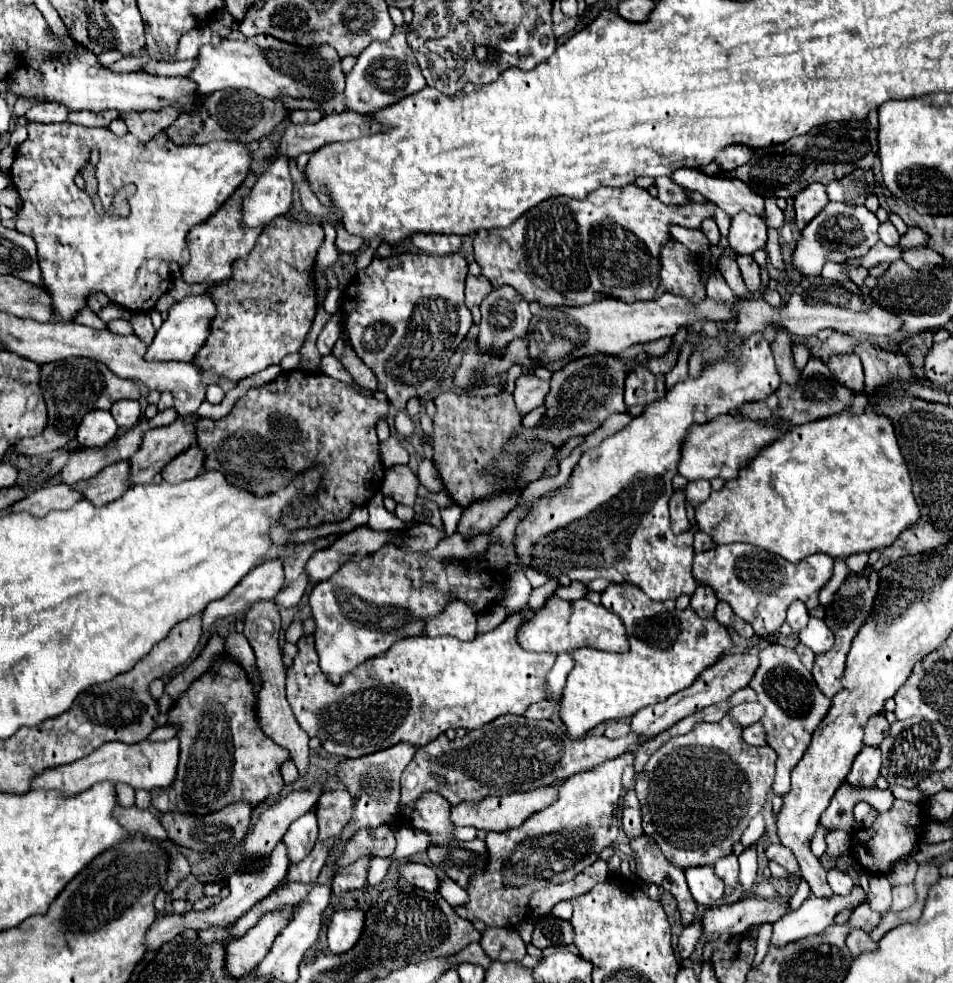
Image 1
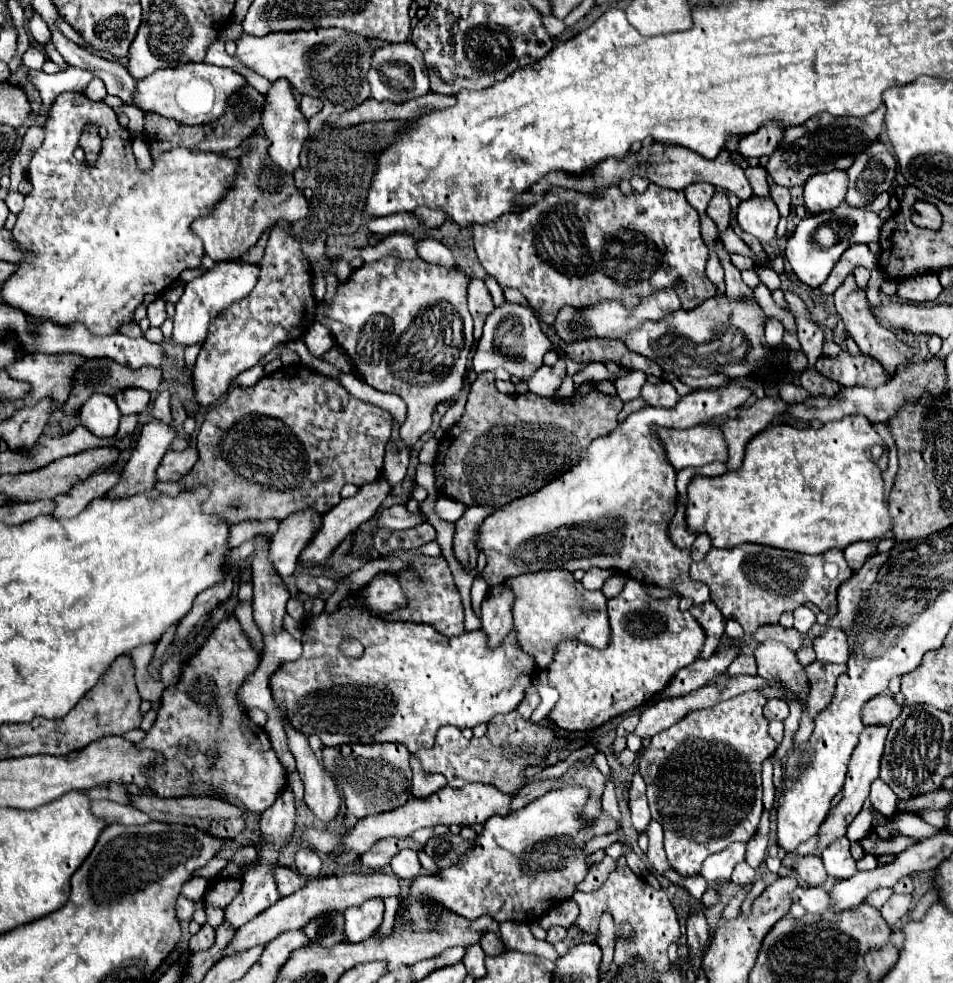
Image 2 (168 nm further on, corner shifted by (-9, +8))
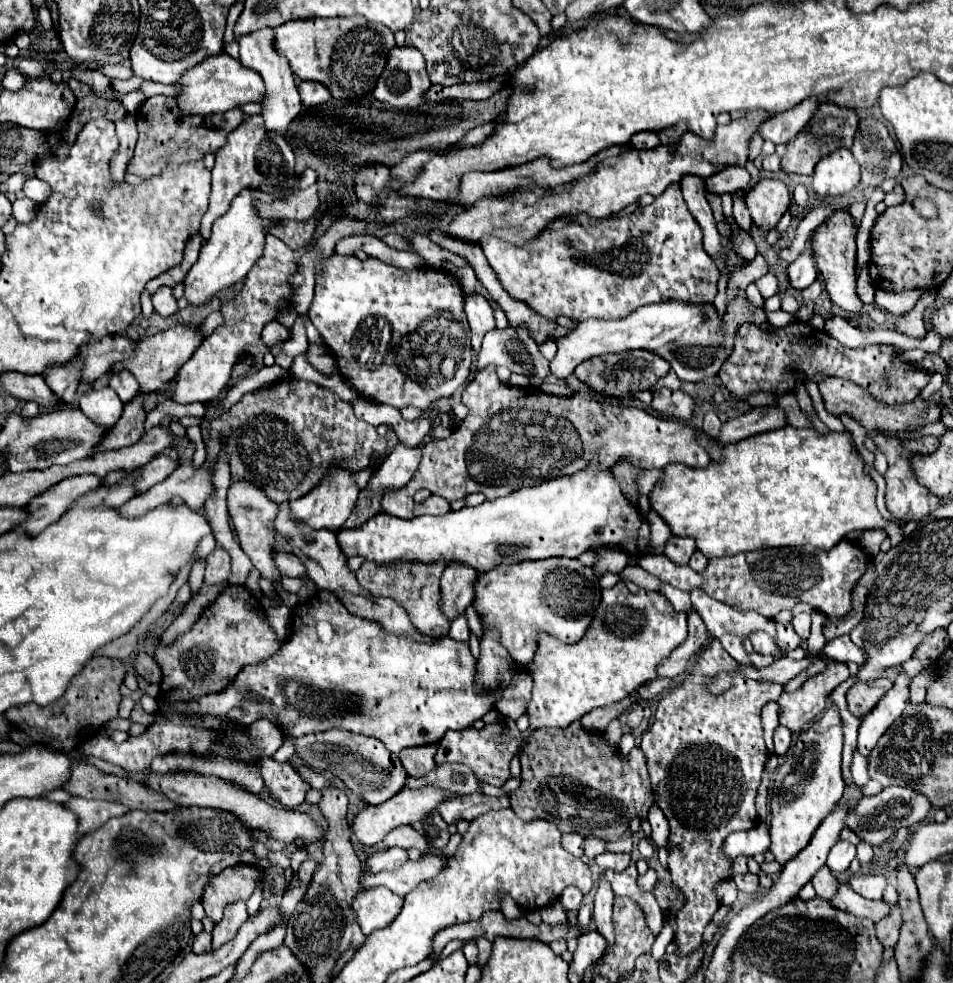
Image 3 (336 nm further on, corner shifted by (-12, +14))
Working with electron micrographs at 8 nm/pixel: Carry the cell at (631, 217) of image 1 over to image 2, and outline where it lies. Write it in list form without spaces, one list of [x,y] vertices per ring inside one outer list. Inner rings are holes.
[[[615,184],[597,188],[593,194],[553,188],[525,212],[509,212],[493,224],[475,224],[473,242],[483,268],[499,286],[519,290],[537,314],[555,314],[565,304],[583,308],[605,298],[637,304],[641,296],[673,288],[677,278],[685,282],[685,288],[677,288],[683,310],[693,310],[717,294],[715,284],[705,276],[709,250],[699,232],[699,212],[685,200],[683,192],[655,184],[631,196],[625,196]]]

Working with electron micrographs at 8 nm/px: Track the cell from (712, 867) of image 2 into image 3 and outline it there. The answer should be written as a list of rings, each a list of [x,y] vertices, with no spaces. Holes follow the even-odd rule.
[[[766,822],[756,824],[752,830],[744,832],[732,832],[724,842],[724,852],[730,858],[736,858],[738,854],[764,854],[770,848],[770,834]]]

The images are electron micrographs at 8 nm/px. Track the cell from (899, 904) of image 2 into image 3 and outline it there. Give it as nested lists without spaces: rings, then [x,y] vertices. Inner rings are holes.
[[[894,904],[890,906],[892,914],[884,920],[880,920],[880,924],[876,924],[876,938],[882,942],[882,946],[894,946],[898,942],[898,932],[900,932],[900,908]]]

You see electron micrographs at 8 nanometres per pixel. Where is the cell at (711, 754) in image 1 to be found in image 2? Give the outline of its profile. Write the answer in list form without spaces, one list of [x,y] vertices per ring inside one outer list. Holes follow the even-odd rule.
[[[745,692],[713,708],[693,710],[673,724],[673,728],[653,736],[649,748],[641,752],[639,772],[647,782],[649,808],[653,820],[663,826],[667,860],[681,876],[699,874],[709,854],[721,852],[733,842],[749,842],[757,832],[763,814],[761,762],[777,750],[777,742],[773,742],[767,732],[767,718],[763,716],[765,702],[767,698],[759,692]]]

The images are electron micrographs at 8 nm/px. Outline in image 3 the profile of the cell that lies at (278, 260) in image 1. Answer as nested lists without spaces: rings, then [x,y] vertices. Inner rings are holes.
[[[268,234],[264,254],[248,272],[242,294],[220,308],[224,316],[224,324],[218,326],[210,336],[206,336],[204,342],[192,354],[192,358],[178,370],[176,386],[170,392],[170,398],[174,402],[178,404],[210,402],[222,394],[230,378],[232,366],[236,364],[240,354],[250,350],[250,346],[258,344],[264,324],[274,320],[278,310],[290,304],[292,286],[288,284],[288,278],[294,272],[296,272],[296,254],[282,240]]]

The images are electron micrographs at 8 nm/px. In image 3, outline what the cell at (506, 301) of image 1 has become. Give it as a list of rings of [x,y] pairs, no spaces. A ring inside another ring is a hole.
[[[524,328],[492,330],[482,340],[482,350],[478,354],[478,368],[488,364],[506,366],[528,378],[532,388],[540,388],[544,378],[550,374],[548,360],[538,352],[538,344],[528,336]]]

